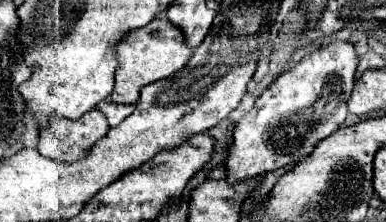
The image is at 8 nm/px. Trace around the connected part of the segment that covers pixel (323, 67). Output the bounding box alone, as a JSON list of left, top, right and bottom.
[225,41,357,183]

